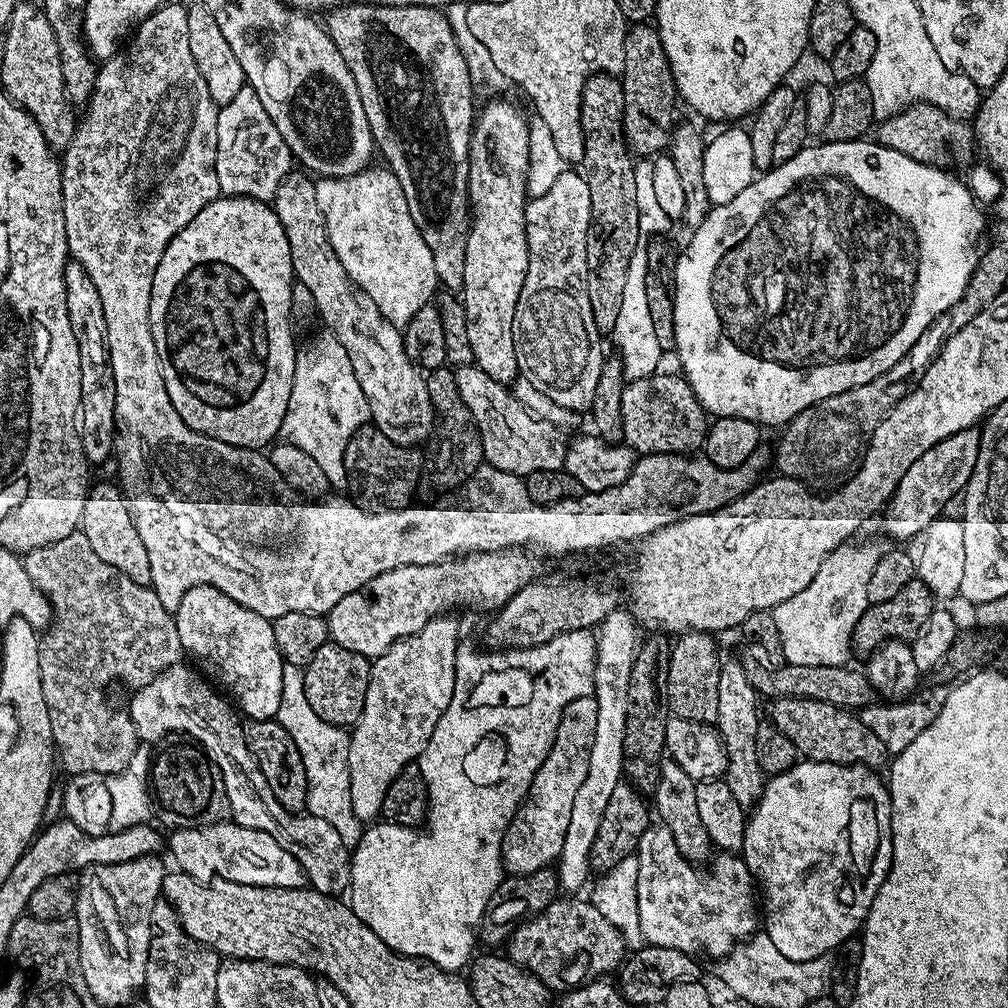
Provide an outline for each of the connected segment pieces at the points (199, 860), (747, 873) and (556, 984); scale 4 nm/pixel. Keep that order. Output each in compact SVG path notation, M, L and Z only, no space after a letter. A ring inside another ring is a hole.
M225 822L201 828L178 828L169 836L172 837L169 840L167 837L166 848L176 859L175 867L195 880L229 880L267 888L305 887L305 874L298 859L262 830L250 830L235 822Z
M662 826L645 830L634 861L638 864L640 934L649 945L691 954L705 952L713 958L721 958L757 931L758 892L752 872L736 854L720 854L715 860L716 880L712 876L704 877L697 865L681 854L670 830Z
M557 898L519 924L506 941L507 959L534 974L553 993L563 994L615 973L625 959L624 935L592 905L591 899Z

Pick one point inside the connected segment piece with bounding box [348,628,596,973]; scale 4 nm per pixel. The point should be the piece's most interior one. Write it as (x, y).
(424, 894)

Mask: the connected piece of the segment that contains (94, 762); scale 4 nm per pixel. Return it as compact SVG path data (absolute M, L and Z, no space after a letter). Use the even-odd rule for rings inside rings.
M79 530L72 532L66 538L54 542L50 546L35 548L34 551L27 553L23 557L22 567L26 570L26 574L30 574L36 588L42 590L44 597L52 603L52 623L48 625L40 641L38 666L42 674L42 698L46 698L46 706L50 714L50 726L52 727L52 743L56 745L59 763L61 765L64 763L64 768L68 771L68 774L97 772L108 778L113 773L122 771L130 762L138 743L138 737L136 728L127 728L120 724L104 724L100 719L94 718L98 709L94 707L92 696L96 696L102 690L107 689L106 686L112 679L121 680L124 684L132 684L131 686L139 686L151 680L153 676L159 676L161 672L165 672L167 668L172 667L181 659L182 649L178 638L178 630L175 629L173 613L168 612L166 607L162 606L158 600L158 595L155 594L155 590L151 586L130 582L130 578L126 578L126 574L114 570L114 566L106 566L106 562L102 562L102 558L98 558L98 554L94 554L90 542L86 542L83 532Z

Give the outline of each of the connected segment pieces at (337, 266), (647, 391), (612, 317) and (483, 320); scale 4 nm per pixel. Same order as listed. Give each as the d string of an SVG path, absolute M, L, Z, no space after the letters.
M300 170L289 172L282 186L278 186L274 207L278 214L278 222L282 222L282 230L286 230L286 242L290 242L292 275L299 284L306 286L306 290L310 290L319 319L321 321L324 319L323 327L332 332L346 350L350 365L354 368L354 378L358 378L358 386L362 386L362 394L368 403L371 423L379 432L386 434L390 442L398 442L403 448L412 448L422 443L428 435L429 437L433 435L436 424L436 413L433 412L428 397L426 379L421 369L412 364L406 354L403 331L382 315L371 298L352 283L342 262L338 262L338 254L334 254L334 246L330 246L324 215L322 210L318 210L316 180Z
M677 373L654 374L629 381L622 392L622 420L623 443L640 456L695 453L703 447L710 427L708 414L698 402L693 388Z
M597 74L584 84L580 95L580 121L584 135L582 172L590 186L592 224L588 227L588 293L594 322L601 334L611 334L621 310L622 293L625 292L628 269L634 246L638 244L638 205L635 193L635 168L628 141L624 139L624 85L615 75Z
M496 100L484 108L484 113L477 115L472 130L472 141L470 142L470 170L468 171L468 203L470 205L470 223L468 226L468 237L466 238L466 266L462 266L462 303L466 314L466 335L470 338L470 350L476 367L482 369L490 378L498 383L508 386L517 379L520 367L516 357L516 307L520 301L520 295L526 282L528 273L528 243L526 242L526 214L525 206L528 205L528 126L529 117L524 117L514 105L508 100Z

